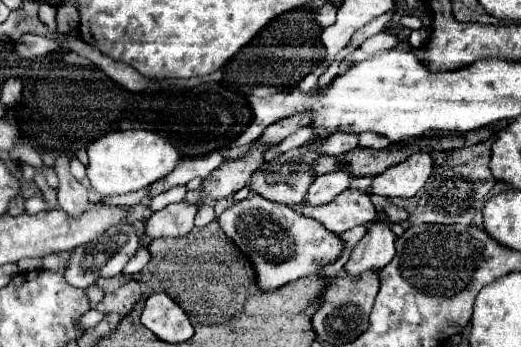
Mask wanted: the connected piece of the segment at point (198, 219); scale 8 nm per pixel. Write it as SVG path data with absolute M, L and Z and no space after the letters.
M203 205L203 207L199 207L199 211L197 211L197 215L195 215L195 225L197 227L205 227L209 221L213 221L215 219L215 211L213 211L213 207L209 207L209 205Z

